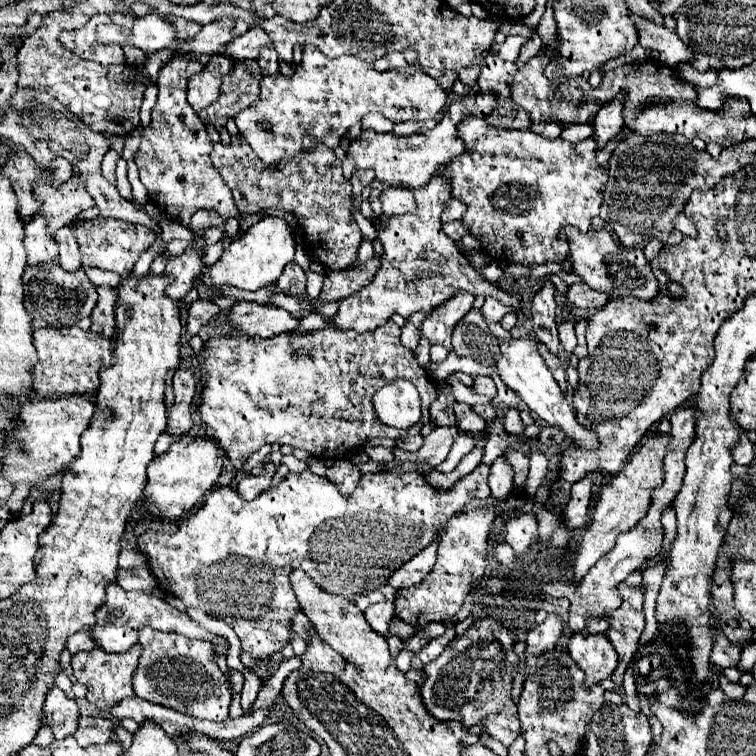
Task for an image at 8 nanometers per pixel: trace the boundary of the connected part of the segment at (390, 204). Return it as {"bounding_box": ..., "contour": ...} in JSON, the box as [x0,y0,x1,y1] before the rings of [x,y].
{"bounding_box":[379,188,415,216],"contour":[[[387,188],[379,194],[385,216],[401,216],[415,208],[413,194],[407,188]]]}

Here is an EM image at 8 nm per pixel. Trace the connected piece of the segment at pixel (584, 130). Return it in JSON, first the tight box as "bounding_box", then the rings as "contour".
{"bounding_box":[561,124,593,142],"contour":[[[573,124],[573,126],[567,126],[561,134],[563,140],[571,140],[571,142],[581,142],[585,138],[593,136],[593,124]]]}

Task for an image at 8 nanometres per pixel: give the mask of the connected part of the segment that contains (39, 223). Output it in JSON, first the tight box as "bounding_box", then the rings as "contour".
{"bounding_box":[25,216,57,264],"contour":[[[35,216],[25,224],[25,248],[29,254],[29,264],[47,264],[57,258],[57,242],[49,232],[45,232],[45,218]]]}

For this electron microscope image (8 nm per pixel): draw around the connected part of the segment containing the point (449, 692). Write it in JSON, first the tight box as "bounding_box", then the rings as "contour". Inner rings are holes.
{"bounding_box":[421,618,521,746],"contour":[[[495,618],[475,620],[463,636],[453,640],[453,650],[447,646],[439,658],[423,668],[427,674],[427,682],[421,686],[423,704],[439,722],[459,720],[465,726],[475,726],[484,718],[484,731],[505,746],[511,746],[521,732],[517,706],[511,702],[515,668],[517,654],[513,652],[513,632]]]}

